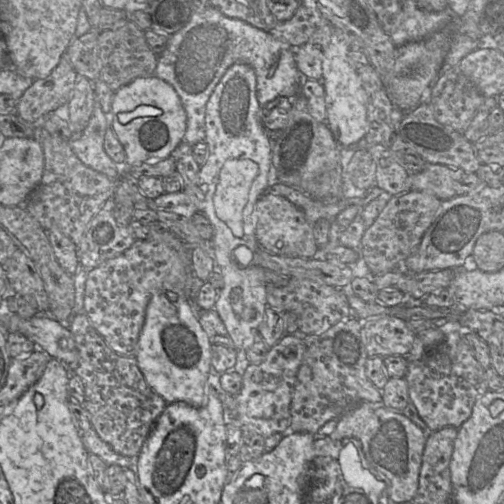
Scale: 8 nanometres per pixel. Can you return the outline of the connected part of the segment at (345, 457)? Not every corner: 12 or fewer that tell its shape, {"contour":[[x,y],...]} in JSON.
{"contour":[[352,442],[339,464],[347,484],[380,495],[386,489],[360,463]]}

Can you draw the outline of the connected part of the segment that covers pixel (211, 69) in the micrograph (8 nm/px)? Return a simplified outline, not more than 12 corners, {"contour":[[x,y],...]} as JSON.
{"contour":[[213,6],[169,36],[153,74],[204,141],[206,104],[235,63],[261,106],[301,92],[289,43]]}

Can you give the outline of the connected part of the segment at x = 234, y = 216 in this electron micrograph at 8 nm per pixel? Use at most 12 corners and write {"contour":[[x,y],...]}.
{"contour":[[228,159],[214,209],[236,237],[258,172],[250,159]]}

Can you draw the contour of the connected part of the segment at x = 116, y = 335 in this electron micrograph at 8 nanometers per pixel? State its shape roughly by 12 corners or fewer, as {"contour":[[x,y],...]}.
{"contour":[[170,231],[89,269],[84,313],[135,357],[157,291],[195,305],[190,248]]}

